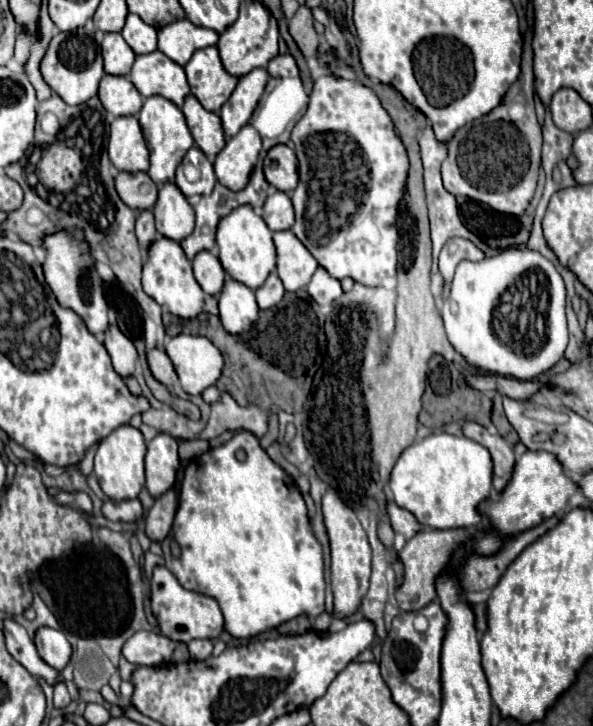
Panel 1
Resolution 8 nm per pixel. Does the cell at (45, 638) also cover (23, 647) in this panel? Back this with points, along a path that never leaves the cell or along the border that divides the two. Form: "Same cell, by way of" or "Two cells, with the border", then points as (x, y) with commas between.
Two cells, with the border (33, 638), (40, 658), (48, 666), (60, 671)

